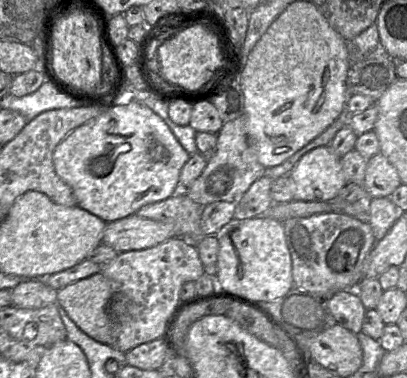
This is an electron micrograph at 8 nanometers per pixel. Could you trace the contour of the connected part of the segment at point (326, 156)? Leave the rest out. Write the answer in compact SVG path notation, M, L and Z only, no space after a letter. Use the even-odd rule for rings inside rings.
M321 146L303 155L290 172L295 183L294 200L330 201L347 184L342 160L330 148Z

